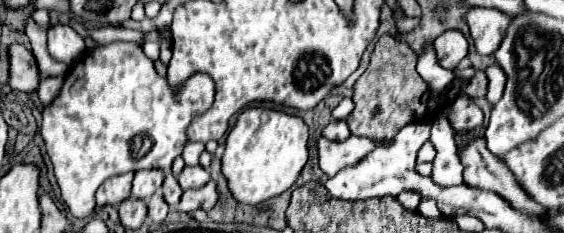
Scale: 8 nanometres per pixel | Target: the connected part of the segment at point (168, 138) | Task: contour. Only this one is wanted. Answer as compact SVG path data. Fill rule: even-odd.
M114 41L88 49L86 57L68 69L60 95L42 111L42 139L54 163L54 175L70 213L76 217L90 215L96 207L94 193L108 177L152 167L170 169L188 141L188 125L196 115L206 113L212 103L214 81L208 73L196 71L178 89L172 89L168 79L156 73L154 61L146 57L138 43Z

